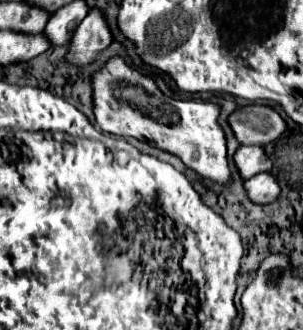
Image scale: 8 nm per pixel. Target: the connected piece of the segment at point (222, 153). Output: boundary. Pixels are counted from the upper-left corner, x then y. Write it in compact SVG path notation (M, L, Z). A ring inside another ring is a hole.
M113 56L101 70L93 72L91 90L93 114L99 130L115 136L131 136L137 140L145 138L151 146L177 156L187 168L197 172L201 178L211 180L213 184L229 186L233 182L227 162L227 148L223 138L225 134L219 124L219 104L173 100L157 88L151 76L131 68L121 56Z

